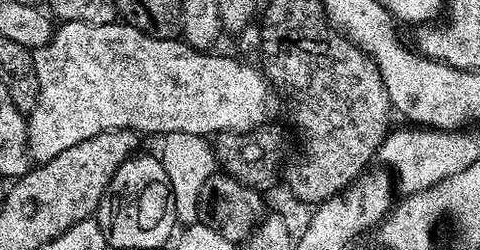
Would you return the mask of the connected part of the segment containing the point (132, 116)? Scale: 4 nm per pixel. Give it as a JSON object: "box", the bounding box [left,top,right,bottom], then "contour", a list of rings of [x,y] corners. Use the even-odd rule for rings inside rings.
{"box":[27,21,280,163],"contour":[[[76,21],[62,22],[52,32],[49,43],[34,50],[35,70],[37,71],[37,83],[39,84],[39,101],[27,117],[27,151],[30,160],[35,163],[42,163],[61,155],[61,151],[81,143],[85,139],[93,139],[93,135],[101,135],[110,129],[133,129],[136,134],[159,133],[188,133],[189,135],[218,135],[220,133],[249,133],[259,125],[266,125],[276,120],[279,113],[280,94],[276,92],[270,81],[263,76],[258,68],[246,65],[235,57],[222,57],[219,51],[200,51],[192,49],[182,39],[164,39],[161,37],[150,37],[137,27],[112,23],[109,25],[94,25],[93,23],[77,23]]]}

